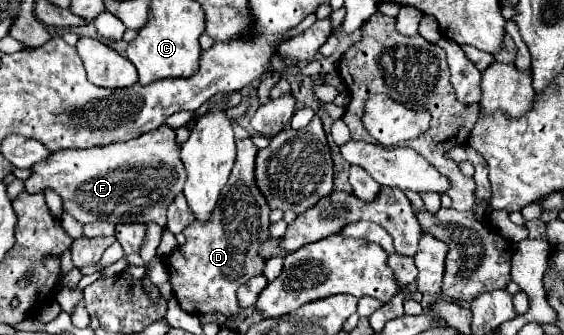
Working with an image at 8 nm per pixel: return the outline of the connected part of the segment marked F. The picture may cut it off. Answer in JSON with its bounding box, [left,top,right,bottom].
[25,124,187,226]

